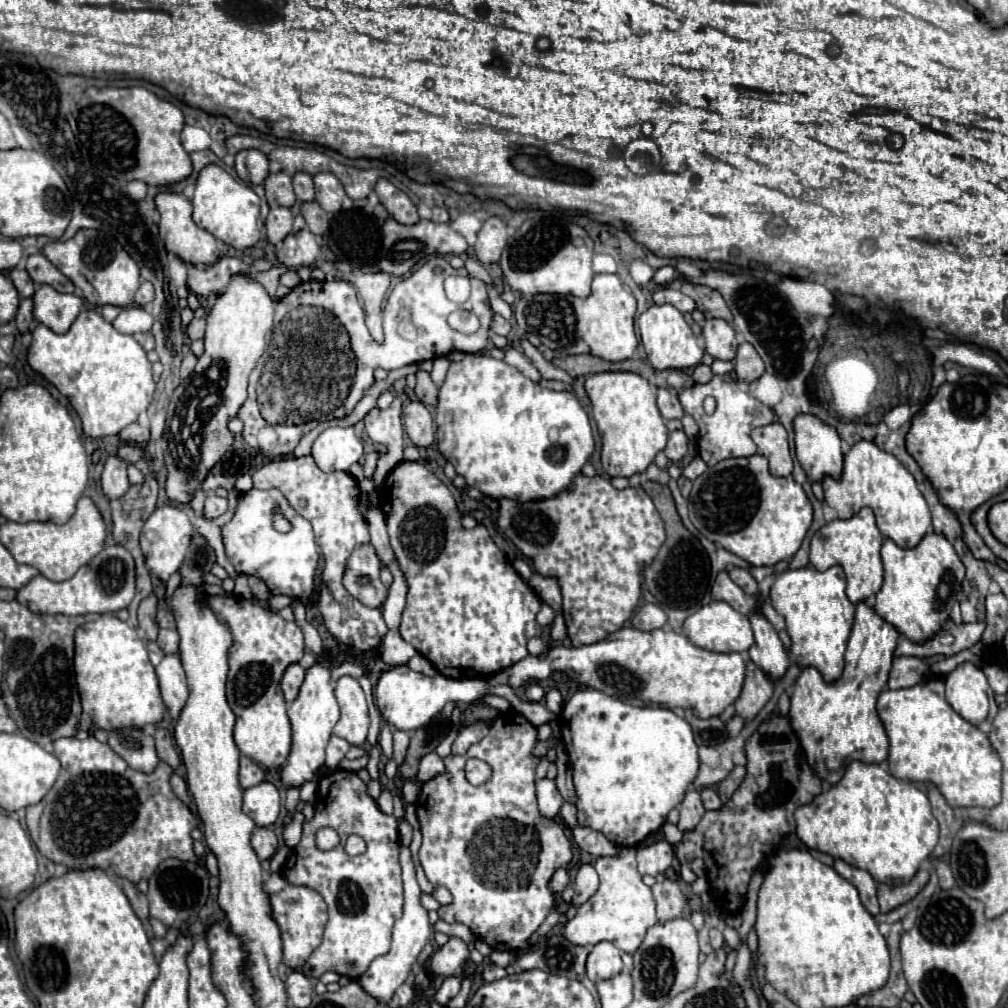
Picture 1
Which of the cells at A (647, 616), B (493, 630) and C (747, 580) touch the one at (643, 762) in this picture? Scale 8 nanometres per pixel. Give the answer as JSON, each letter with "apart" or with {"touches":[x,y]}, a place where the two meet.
{"A":"apart","B":"apart","C":"apart"}

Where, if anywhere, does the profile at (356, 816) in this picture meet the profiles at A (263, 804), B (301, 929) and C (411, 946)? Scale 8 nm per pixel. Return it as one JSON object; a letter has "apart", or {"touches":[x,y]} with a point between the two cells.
{"A":"apart","B":{"touches":[326,907]},"C":{"touches":[395,919]}}

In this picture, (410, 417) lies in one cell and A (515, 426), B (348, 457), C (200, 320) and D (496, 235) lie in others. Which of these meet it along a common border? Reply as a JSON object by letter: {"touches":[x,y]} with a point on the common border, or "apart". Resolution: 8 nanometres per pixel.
{"A":{"touches":[435,425]},"B":"apart","C":"apart","D":"apart"}

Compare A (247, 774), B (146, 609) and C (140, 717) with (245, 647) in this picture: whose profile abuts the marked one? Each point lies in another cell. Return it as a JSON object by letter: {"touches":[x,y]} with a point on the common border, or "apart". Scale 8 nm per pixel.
{"A":{"touches":[253,760]},"B":"apart","C":"apart"}

